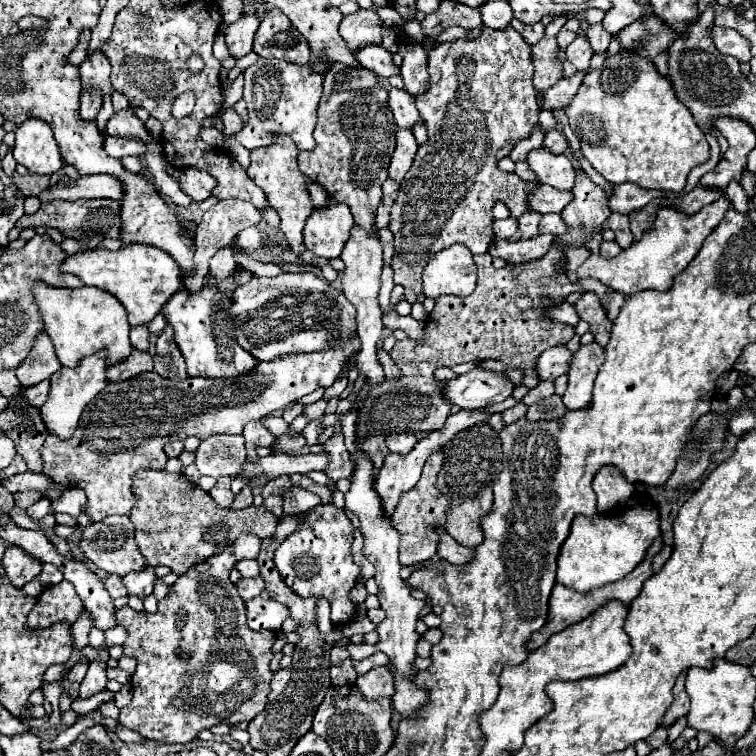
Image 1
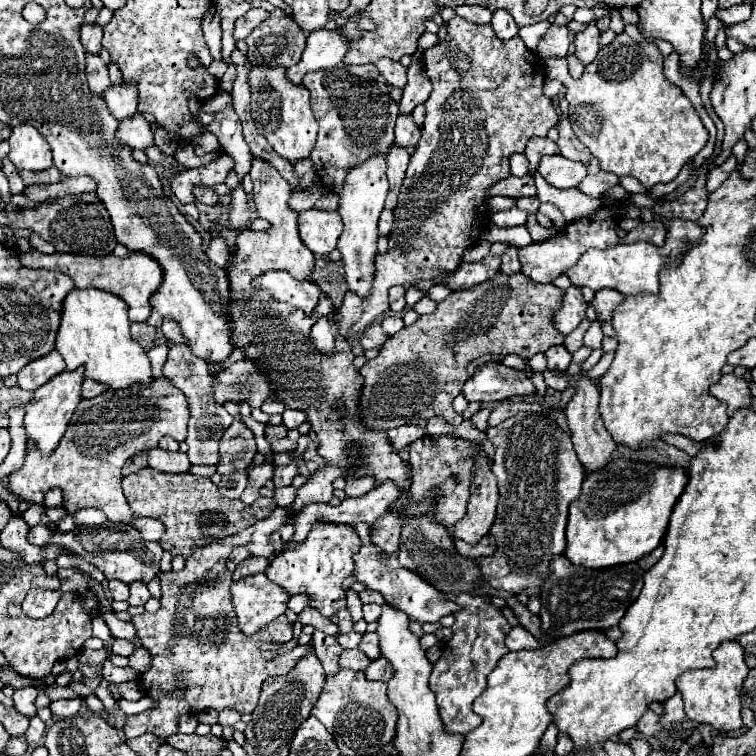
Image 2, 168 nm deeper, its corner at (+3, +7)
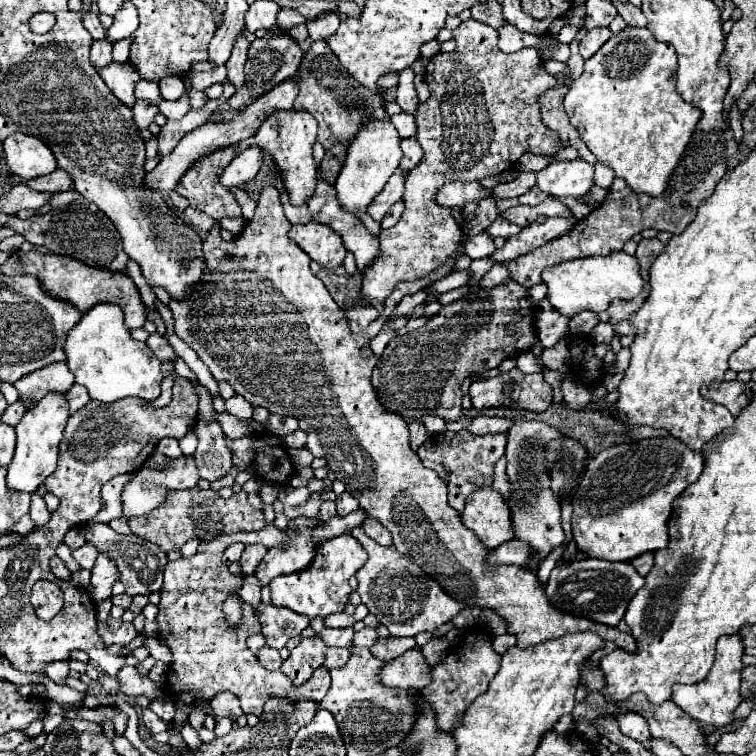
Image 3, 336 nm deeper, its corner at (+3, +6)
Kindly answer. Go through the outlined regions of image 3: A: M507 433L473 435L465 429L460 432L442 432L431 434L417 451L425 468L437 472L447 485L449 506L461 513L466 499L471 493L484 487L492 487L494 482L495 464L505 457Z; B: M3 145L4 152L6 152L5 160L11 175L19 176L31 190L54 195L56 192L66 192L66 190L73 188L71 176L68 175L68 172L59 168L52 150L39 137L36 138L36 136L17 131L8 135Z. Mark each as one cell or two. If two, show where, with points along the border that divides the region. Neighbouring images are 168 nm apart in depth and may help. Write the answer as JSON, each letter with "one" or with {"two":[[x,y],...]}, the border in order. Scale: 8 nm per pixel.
{"A":"one","B":{"two":[[58,167],[45,175],[24,181]]}}

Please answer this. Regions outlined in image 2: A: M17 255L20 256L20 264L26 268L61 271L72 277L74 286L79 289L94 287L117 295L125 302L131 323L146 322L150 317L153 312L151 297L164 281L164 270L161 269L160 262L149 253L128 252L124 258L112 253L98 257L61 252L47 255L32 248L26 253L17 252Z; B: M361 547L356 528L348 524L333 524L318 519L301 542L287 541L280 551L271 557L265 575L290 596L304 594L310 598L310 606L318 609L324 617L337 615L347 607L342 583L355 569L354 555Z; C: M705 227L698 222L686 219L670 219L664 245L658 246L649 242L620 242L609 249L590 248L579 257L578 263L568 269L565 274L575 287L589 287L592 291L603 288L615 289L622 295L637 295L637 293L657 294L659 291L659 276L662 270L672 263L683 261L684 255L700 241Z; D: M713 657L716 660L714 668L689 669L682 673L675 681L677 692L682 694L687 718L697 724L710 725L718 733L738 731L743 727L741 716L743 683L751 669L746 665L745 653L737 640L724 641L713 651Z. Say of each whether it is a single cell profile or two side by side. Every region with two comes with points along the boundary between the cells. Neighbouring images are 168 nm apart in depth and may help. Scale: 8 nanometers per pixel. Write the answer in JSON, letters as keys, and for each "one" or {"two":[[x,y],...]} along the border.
{"A":"one","B":"one","C":"one","D":"one"}

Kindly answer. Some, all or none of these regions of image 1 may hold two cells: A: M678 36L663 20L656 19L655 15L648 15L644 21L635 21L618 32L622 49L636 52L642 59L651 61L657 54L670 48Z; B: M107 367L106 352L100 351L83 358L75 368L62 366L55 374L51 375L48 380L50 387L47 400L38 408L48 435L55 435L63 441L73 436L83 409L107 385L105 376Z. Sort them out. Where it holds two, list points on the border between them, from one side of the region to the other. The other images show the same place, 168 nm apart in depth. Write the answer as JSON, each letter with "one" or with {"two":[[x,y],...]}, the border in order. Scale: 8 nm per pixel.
{"A":"one","B":"one"}

